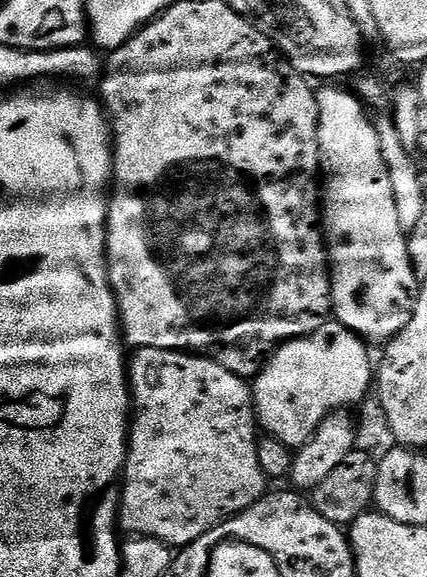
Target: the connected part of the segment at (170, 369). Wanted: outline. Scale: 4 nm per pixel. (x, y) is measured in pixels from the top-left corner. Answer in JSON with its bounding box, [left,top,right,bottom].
[120,348,268,546]

